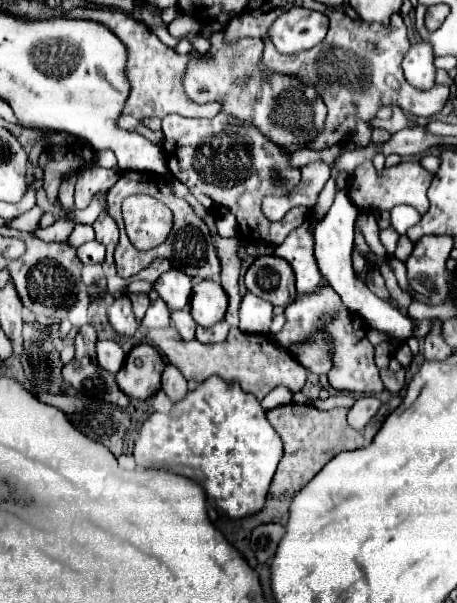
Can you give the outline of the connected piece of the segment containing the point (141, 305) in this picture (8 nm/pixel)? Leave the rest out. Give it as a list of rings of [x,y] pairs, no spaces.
[[[130,294],[128,298],[130,298],[130,302],[132,302],[132,308],[134,308],[134,316],[136,316],[136,320],[142,320],[144,314],[146,314],[146,310],[148,310],[148,306],[150,306],[148,296],[146,296],[146,294]]]

